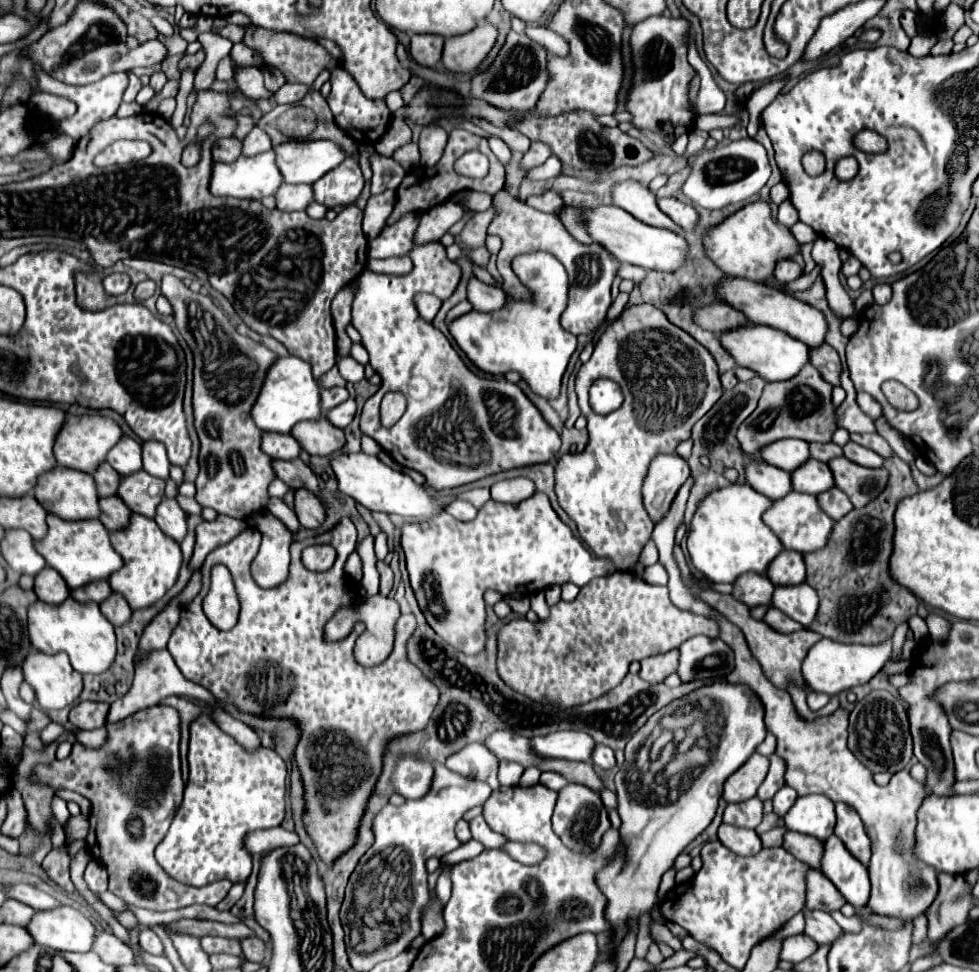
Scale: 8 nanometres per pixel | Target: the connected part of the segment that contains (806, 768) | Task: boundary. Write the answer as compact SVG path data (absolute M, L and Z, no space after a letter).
M691 478L681 486L677 492L669 514L655 526L653 530L653 540L659 548L659 562L665 566L669 574L669 594L671 602L677 608L689 610L699 616L709 616L711 620L717 622L719 626L719 638L731 646L735 652L735 668L727 676L729 682L737 684L749 684L751 690L761 698L765 706L765 724L767 730L777 738L777 750L775 754L783 758L785 762L785 784L795 788L799 796L807 794L825 794L833 802L845 802L851 808L857 810L865 824L865 832L871 840L871 862L869 862L869 878L871 878L871 896L867 906L875 914L883 916L893 916L893 918L903 918L903 920L913 920L919 914L923 914L935 900L937 896L937 874L935 868L927 868L925 862L921 862L915 856L915 826L917 826L917 810L927 796L927 790L923 784L919 784L907 770L897 772L887 786L877 786L873 782L873 774L855 760L851 750L847 748L847 718L849 712L845 708L835 710L831 716L819 716L815 720L803 720L793 702L791 696L775 688L767 676L761 670L761 664L751 656L751 650L747 648L747 642L743 638L743 632L735 624L731 624L725 616L721 616L715 608L711 608L707 602L699 600L689 586L681 578L681 570L675 562L673 556L673 546L675 546L675 532L683 524L683 514L685 514L685 504L691 488Z

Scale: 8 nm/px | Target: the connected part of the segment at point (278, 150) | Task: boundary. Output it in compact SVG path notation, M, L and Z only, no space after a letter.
M291 140L273 146L273 152L287 184L313 184L345 160L345 152L329 140Z

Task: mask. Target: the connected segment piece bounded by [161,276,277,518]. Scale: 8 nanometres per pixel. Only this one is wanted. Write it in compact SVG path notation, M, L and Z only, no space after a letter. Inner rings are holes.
M165 276L161 292L171 302L177 330L187 340L195 360L193 414L201 442L201 470L195 482L195 500L219 514L249 518L267 506L267 486L275 478L271 458L261 450L261 430L255 428L255 422L251 420L251 406L259 396L265 370L277 356L263 344L237 334L223 310L217 308L209 296L193 294L179 278ZM191 304L197 312L197 320L189 316Z

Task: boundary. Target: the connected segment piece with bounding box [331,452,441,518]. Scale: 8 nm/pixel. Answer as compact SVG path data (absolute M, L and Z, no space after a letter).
M365 452L335 454L331 458L331 468L337 476L339 490L373 512L389 512L417 518L431 518L441 512L441 506L433 502L433 498L427 494L427 490L423 490L423 486L415 484L407 474L389 468L377 456L369 456Z

